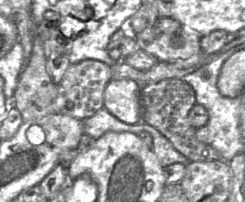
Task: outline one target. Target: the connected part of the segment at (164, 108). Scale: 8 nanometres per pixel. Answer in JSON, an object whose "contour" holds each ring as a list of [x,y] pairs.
{"contour":[[[167,78],[155,83],[142,84],[140,93],[142,119],[161,132],[189,162],[222,159],[210,144],[199,141],[196,129],[189,122],[189,112],[196,104],[193,87],[181,78]]]}

